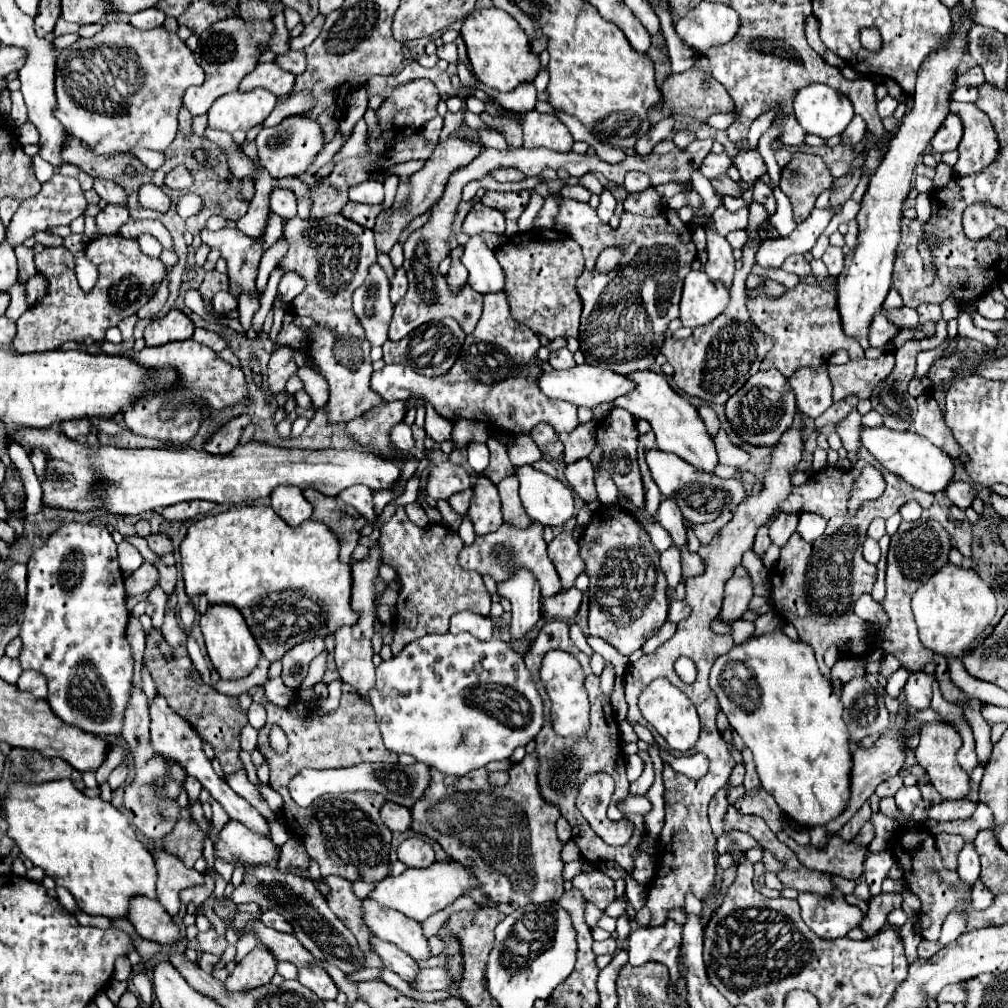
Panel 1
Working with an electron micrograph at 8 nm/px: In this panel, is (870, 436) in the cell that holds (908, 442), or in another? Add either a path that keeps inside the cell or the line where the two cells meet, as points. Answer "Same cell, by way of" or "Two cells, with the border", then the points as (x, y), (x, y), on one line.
Same cell, by way of (889, 445)

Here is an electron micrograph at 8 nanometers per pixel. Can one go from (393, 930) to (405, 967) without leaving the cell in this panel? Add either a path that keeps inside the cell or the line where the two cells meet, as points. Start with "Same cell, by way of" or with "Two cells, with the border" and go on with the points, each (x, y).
Two cells, with the border (374, 936), (380, 940), (387, 941), (387, 943), (392, 943), (396, 948), (410, 955), (417, 962)

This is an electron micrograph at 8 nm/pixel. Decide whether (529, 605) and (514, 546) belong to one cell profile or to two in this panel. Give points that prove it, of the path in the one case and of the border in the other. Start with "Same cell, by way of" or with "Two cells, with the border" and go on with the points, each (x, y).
Two cells, with the border (497, 583), (507, 581), (516, 570), (528, 569), (537, 578), (542, 597)

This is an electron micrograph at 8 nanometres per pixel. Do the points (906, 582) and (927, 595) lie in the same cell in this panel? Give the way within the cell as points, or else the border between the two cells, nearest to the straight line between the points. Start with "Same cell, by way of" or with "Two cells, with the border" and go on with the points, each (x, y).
Two cells, with the border (934, 654), (930, 649), (924, 648), (919, 639), (918, 627), (911, 605), (912, 596), (939, 569), (942, 569), (950, 562)

